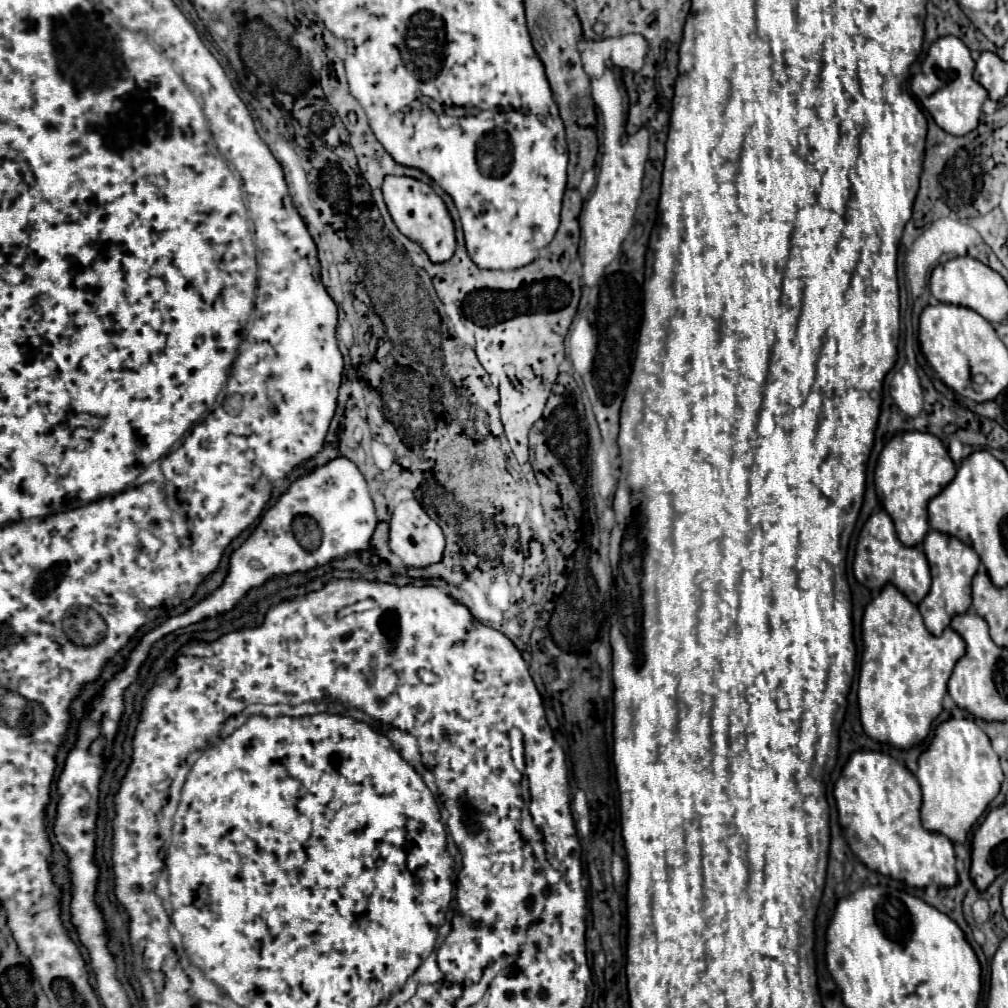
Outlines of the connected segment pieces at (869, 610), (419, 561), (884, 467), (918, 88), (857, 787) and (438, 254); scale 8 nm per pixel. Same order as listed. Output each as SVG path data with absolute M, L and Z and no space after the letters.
M887 584L881 590L881 594L867 604L861 630L863 630L863 656L859 672L859 712L863 730L875 742L909 750L915 744L921 744L929 736L933 720L941 714L943 696L947 694L947 680L957 660L965 654L965 642L951 628L947 628L941 636L933 636L925 628L917 606L913 606L893 584Z
M409 498L399 502L393 508L393 516L389 522L389 548L399 554L405 566L429 566L433 562L439 562L443 558L443 548L445 548L445 536L439 528L439 524L429 518L425 508L419 504L419 500Z
M905 432L885 444L875 468L875 490L885 512L893 518L897 538L905 546L919 546L923 542L929 532L927 504L955 478L955 472L947 448L933 434Z
M945 36L931 44L927 58L921 64L921 72L915 74L911 80L911 92L917 96L923 108L929 110L937 126L953 136L963 136L977 128L981 106L987 98L987 90L973 80L973 68L975 62L969 48L959 38Z
M855 752L833 790L839 824L851 852L869 870L901 880L913 888L959 884L953 842L921 826L921 788L917 778L895 758L881 752Z
M387 176L383 182L383 196L397 228L429 254L431 262L447 262L453 256L455 226L445 208L445 202L433 192L433 188L421 180L409 176Z

